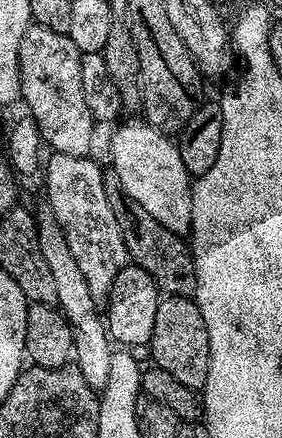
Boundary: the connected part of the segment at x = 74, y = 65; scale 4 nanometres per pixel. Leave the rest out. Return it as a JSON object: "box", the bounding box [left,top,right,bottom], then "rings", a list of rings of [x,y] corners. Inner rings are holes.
{"box":[19,24,95,158],"rings":[[[36,24],[23,32],[19,44],[20,101],[25,102],[29,109],[26,111],[37,121],[42,143],[52,153],[83,158],[93,146],[95,123],[87,100],[83,100],[83,80],[79,76],[81,55],[68,34],[51,32],[51,28]]]}

